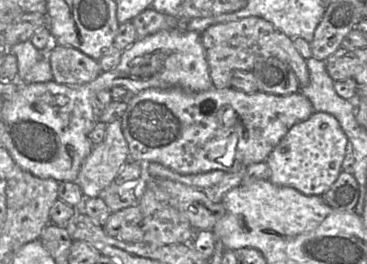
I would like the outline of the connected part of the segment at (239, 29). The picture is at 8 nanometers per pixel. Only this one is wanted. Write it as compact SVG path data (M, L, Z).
M248 17L238 21L212 25L201 36L209 65L210 78L216 89L232 88L232 75L235 71L252 71L258 62L270 57L275 57L288 64L294 71L301 87L309 83L306 60L296 50L292 39L260 17Z

